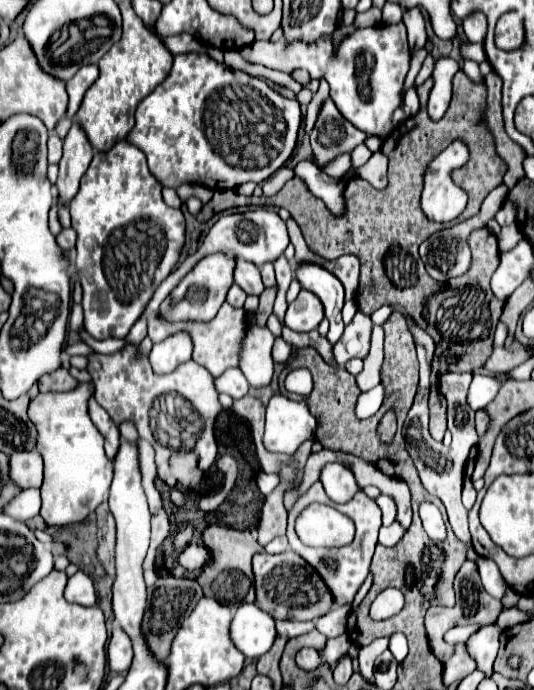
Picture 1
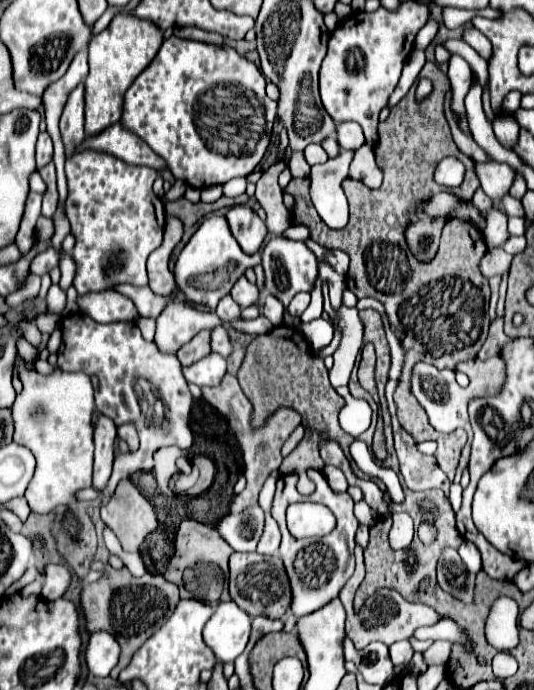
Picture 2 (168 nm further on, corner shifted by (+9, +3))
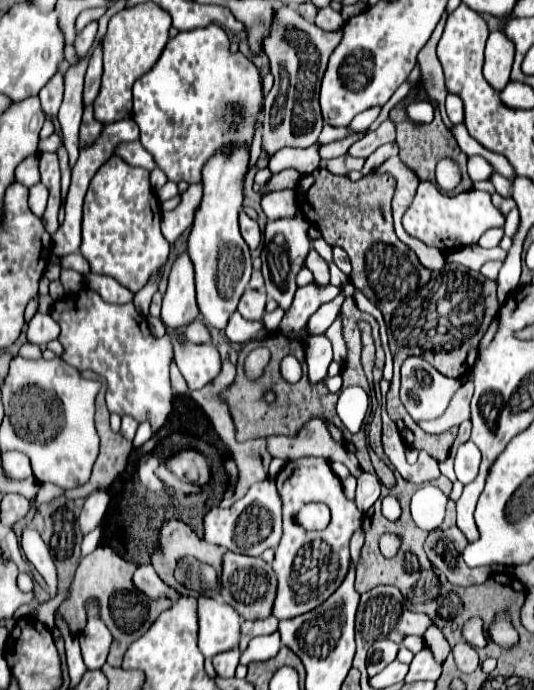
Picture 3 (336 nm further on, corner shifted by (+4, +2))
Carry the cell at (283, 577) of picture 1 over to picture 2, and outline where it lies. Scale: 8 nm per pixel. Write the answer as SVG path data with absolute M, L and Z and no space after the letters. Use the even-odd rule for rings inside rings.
M233 553L229 559L231 567L231 581L229 581L229 593L231 599L247 611L251 617L265 615L271 619L281 619L289 613L289 577L285 573L285 565L281 557L277 555L261 555L261 553Z

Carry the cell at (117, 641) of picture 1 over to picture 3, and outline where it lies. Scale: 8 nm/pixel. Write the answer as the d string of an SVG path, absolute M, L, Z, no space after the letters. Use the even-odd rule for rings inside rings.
M88 612L88 624L82 636L78 636L80 648L82 648L82 658L88 670L100 670L102 664L106 662L108 650L112 636L106 628L106 624L98 618L98 612Z

